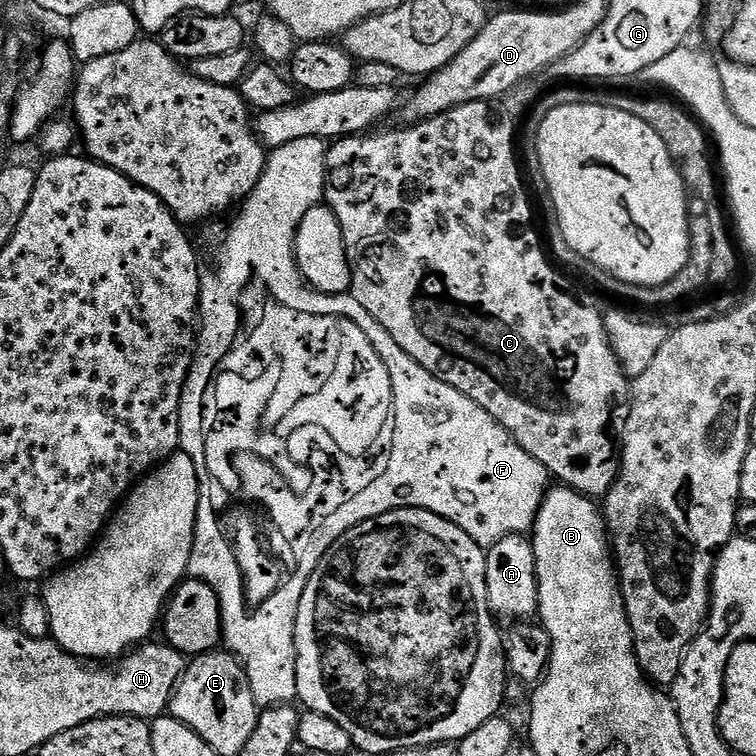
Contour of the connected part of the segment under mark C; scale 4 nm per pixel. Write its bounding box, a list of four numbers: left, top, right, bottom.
[323,100,630,498]

